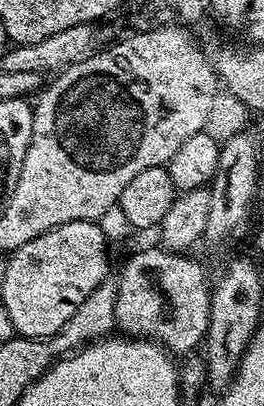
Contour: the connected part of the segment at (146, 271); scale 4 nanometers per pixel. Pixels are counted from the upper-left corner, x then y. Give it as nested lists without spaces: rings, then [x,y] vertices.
[[[156,245],[137,252],[124,265],[117,278],[115,310],[118,330],[124,336],[152,340],[175,357],[190,356],[190,351],[206,340],[211,320],[209,275],[191,257],[190,254],[168,251]]]

